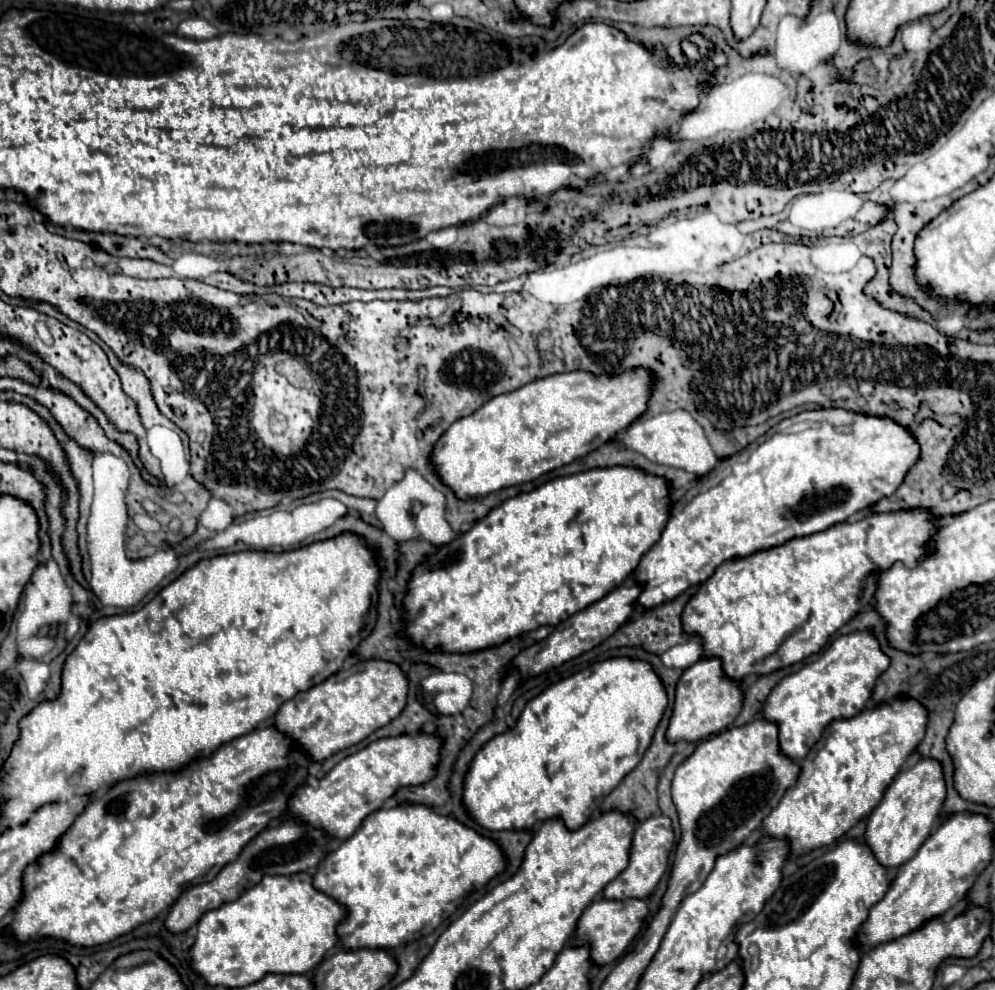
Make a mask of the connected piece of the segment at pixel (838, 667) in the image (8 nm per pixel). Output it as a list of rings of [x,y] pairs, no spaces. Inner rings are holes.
[[[871,630],[839,636],[819,660],[803,666],[799,672],[785,676],[769,694],[763,716],[779,726],[781,752],[795,762],[801,762],[809,748],[817,744],[817,736],[839,718],[859,714],[875,688],[881,672],[889,668],[889,656],[881,650],[877,636]]]

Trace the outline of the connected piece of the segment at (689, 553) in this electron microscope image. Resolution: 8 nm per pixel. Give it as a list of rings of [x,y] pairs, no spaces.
[[[821,408],[783,420],[763,438],[727,458],[731,474],[721,484],[697,494],[687,504],[673,508],[659,542],[643,556],[635,572],[635,580],[645,586],[637,602],[645,608],[659,606],[677,598],[691,586],[709,580],[725,560],[749,556],[757,550],[773,548],[791,538],[809,536],[845,522],[849,516],[875,504],[883,496],[891,496],[903,484],[905,474],[919,458],[921,446],[909,428],[885,416],[869,416],[843,408]]]

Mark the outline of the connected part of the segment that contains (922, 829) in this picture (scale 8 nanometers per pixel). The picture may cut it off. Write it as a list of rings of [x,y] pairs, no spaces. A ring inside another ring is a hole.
[[[921,758],[913,768],[895,776],[895,780],[887,786],[881,802],[873,808],[871,816],[867,818],[865,842],[875,852],[879,864],[887,868],[897,868],[915,856],[917,848],[931,834],[931,828],[935,826],[945,804],[945,796],[947,786],[943,780],[941,764],[937,764],[937,760]]]

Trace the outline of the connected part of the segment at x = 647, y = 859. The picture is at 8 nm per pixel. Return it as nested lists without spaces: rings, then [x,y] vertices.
[[[651,816],[645,822],[641,822],[635,828],[635,836],[633,836],[633,846],[631,846],[631,858],[629,858],[629,866],[613,880],[605,886],[603,896],[605,898],[613,898],[613,900],[625,900],[625,898],[649,898],[653,894],[653,890],[657,888],[659,880],[663,878],[663,874],[667,872],[669,866],[669,852],[675,844],[675,834],[673,834],[673,826],[671,820],[667,816]]]

